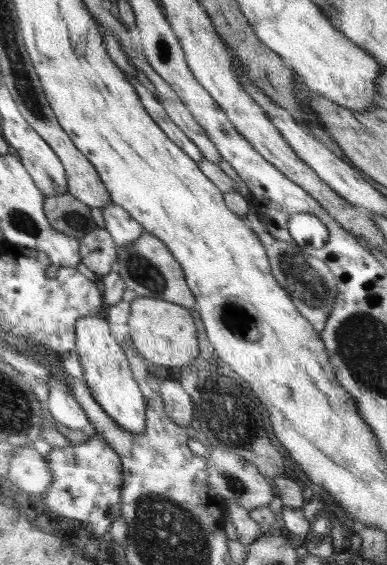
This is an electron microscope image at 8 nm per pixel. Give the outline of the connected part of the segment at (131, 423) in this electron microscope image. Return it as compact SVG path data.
M99 317L78 319L76 325L76 347L83 369L84 382L93 393L93 397L105 409L109 417L124 429L132 433L142 433L144 429L144 397L138 389L138 383L132 377L128 359L122 347L114 341L108 323Z

